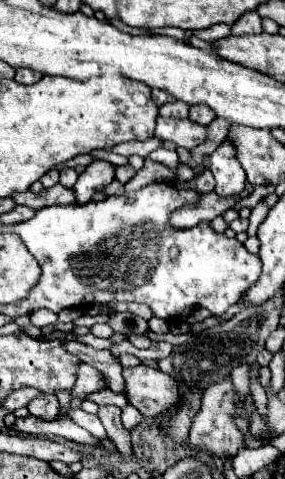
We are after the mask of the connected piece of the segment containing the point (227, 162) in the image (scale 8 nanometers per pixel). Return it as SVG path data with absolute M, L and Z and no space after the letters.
M222 142L210 159L210 171L214 174L216 188L214 192L222 198L238 196L246 186L246 174L242 166L236 166L236 150L230 142Z

